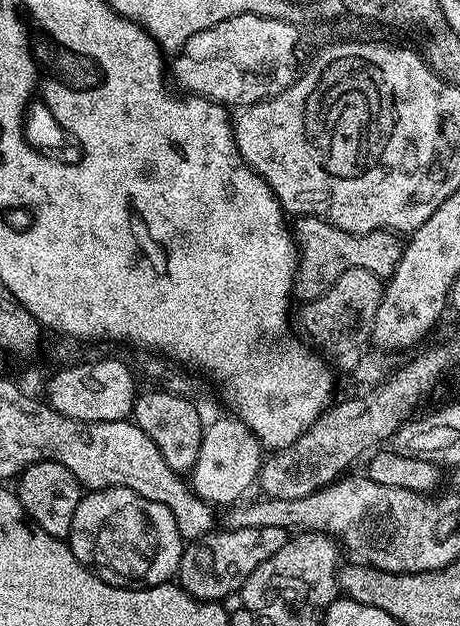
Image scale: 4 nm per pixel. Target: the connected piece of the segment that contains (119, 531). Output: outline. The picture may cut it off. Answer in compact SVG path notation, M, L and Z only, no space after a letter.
M125 487L96 489L83 495L73 511L69 544L73 555L82 565L110 585L124 587L142 587L145 585L166 585L178 574L183 554L183 536L177 531L175 517L161 503L153 503Z

